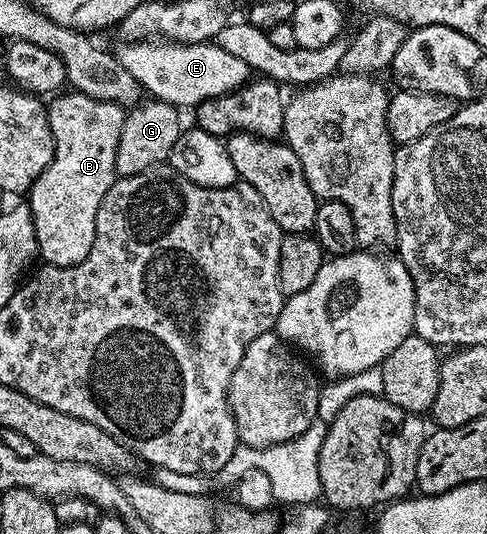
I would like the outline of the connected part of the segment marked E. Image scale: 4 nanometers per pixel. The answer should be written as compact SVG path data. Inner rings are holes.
M143 41L123 46L116 59L126 75L136 77L139 88L156 99L172 103L179 109L197 108L199 103L217 95L237 91L251 78L250 66L232 53L224 53L217 42L176 43L173 41Z

